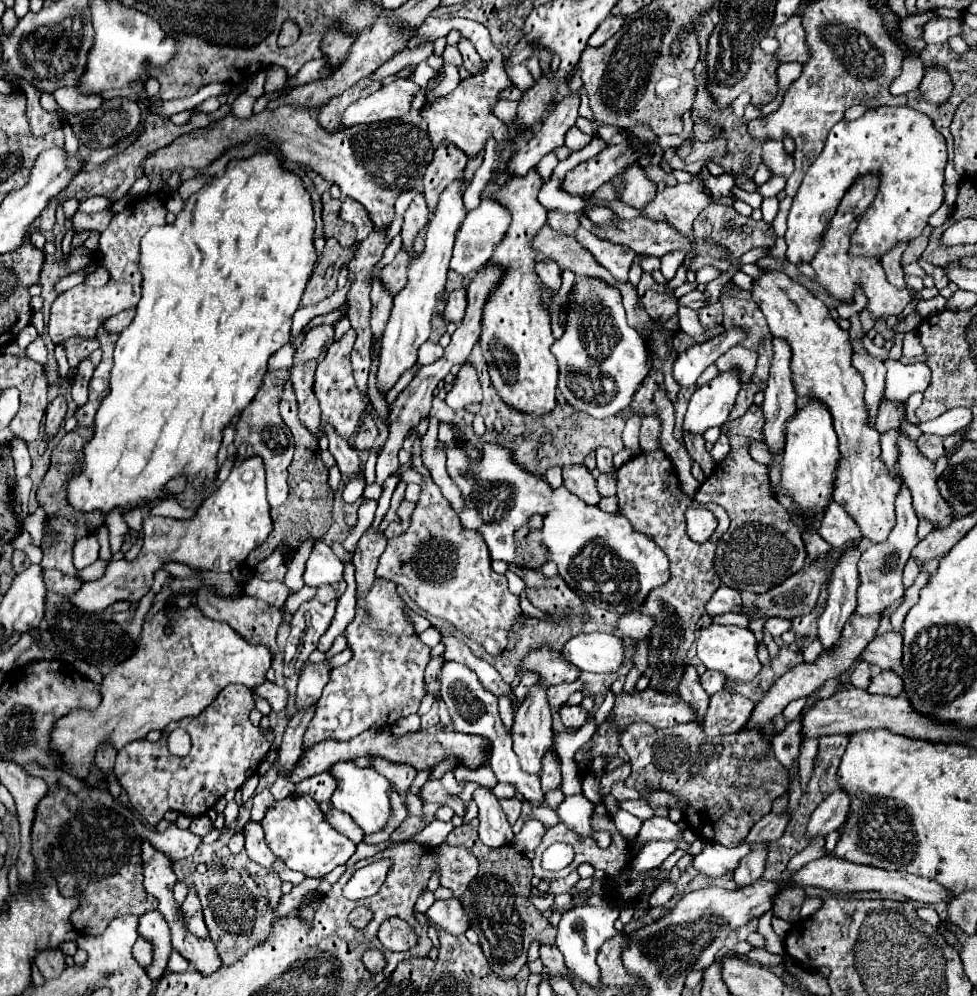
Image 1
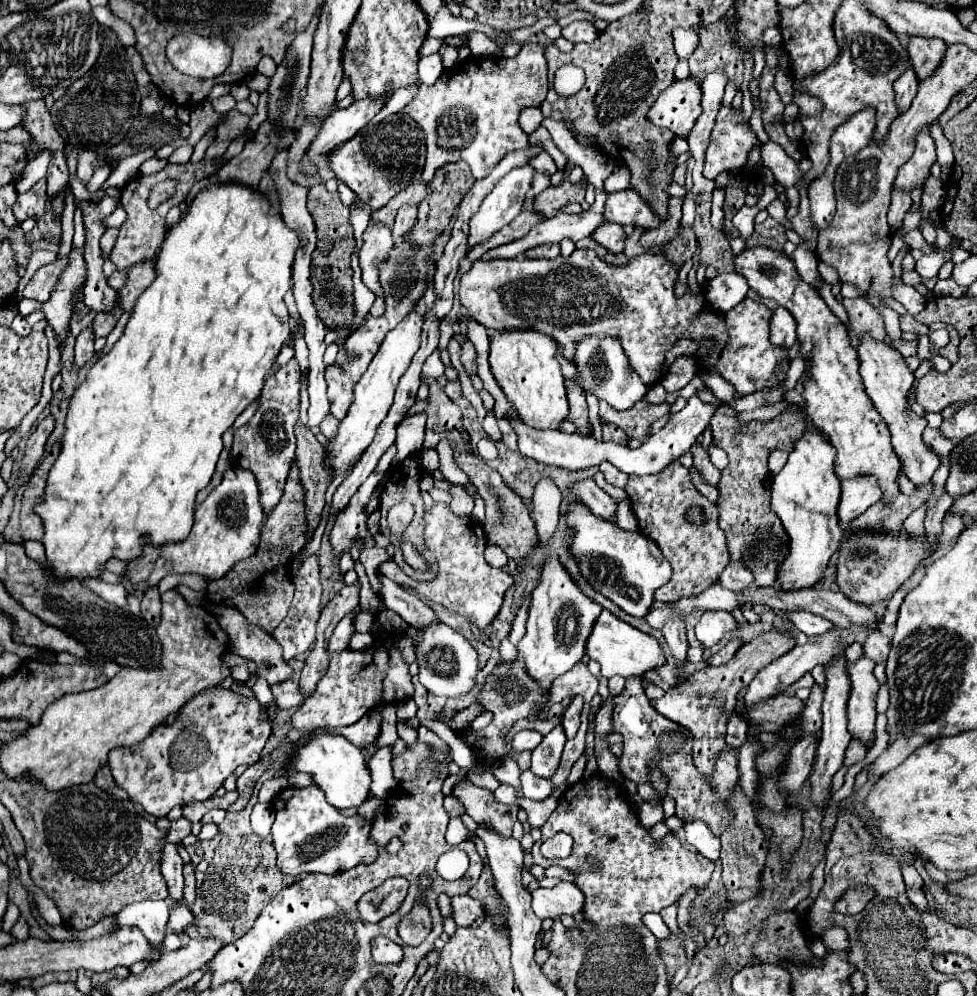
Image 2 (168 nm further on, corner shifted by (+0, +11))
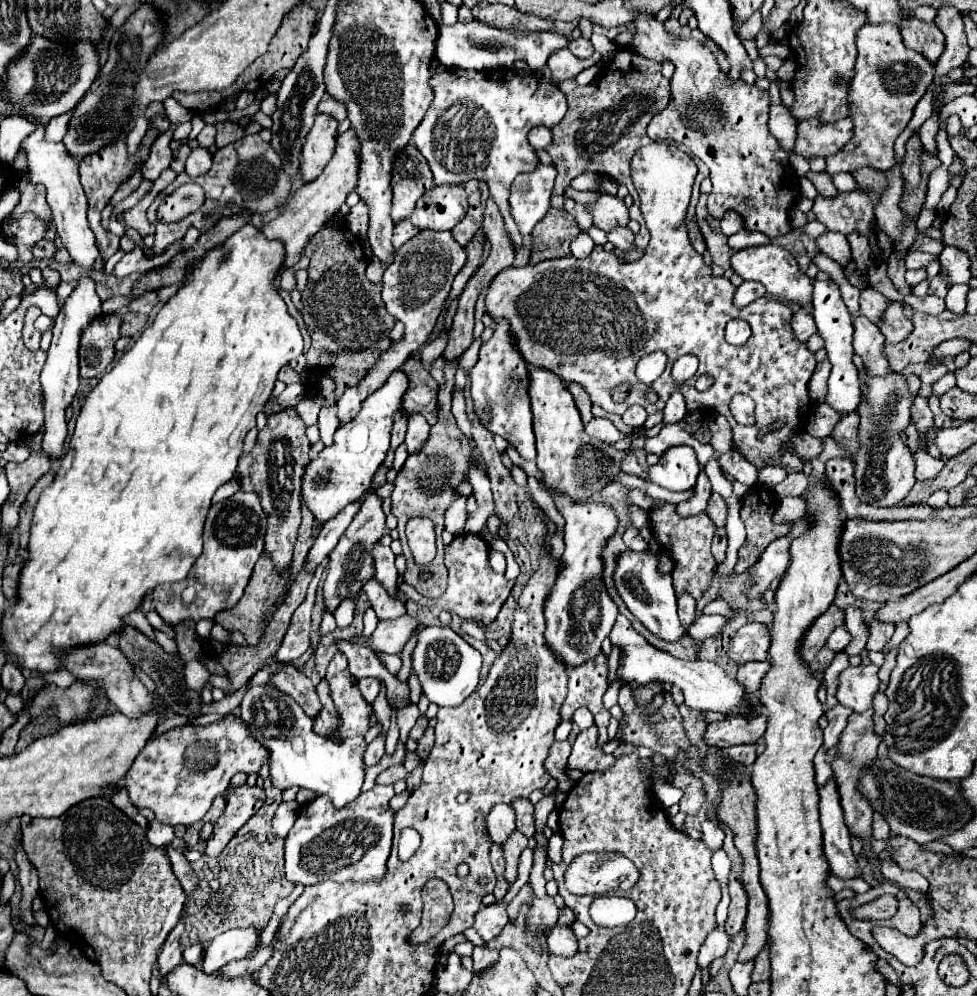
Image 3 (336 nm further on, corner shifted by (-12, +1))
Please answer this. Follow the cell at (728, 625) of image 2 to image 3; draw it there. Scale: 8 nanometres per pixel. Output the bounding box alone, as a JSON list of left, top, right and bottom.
[690,616,728,642]

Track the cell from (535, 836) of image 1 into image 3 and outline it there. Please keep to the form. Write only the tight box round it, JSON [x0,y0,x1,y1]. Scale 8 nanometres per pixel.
[562,654,610,748]

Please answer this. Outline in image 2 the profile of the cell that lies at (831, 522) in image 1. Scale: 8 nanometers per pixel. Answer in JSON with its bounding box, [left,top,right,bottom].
[838,476,882,524]

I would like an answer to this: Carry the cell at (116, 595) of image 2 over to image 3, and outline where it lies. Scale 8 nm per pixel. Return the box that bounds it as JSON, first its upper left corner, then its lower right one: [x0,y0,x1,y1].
[126,608,154,640]

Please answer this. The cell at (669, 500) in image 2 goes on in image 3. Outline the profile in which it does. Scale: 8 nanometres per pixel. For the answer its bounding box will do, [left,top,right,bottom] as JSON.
[648,500,718,600]

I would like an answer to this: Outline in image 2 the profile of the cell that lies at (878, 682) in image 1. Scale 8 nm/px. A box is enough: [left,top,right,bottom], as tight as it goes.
[862,630,890,662]

